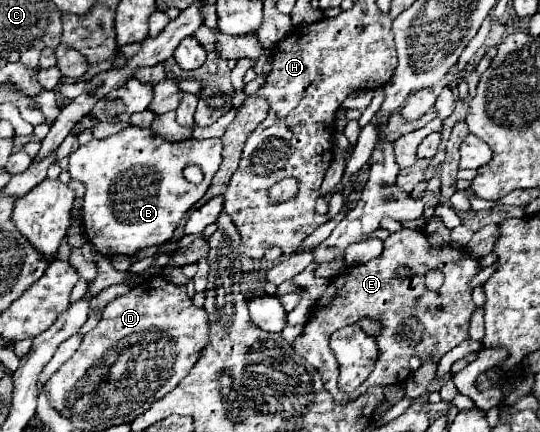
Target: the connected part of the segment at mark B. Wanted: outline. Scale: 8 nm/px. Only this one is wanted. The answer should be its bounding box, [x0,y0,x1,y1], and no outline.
[67,126,221,256]

